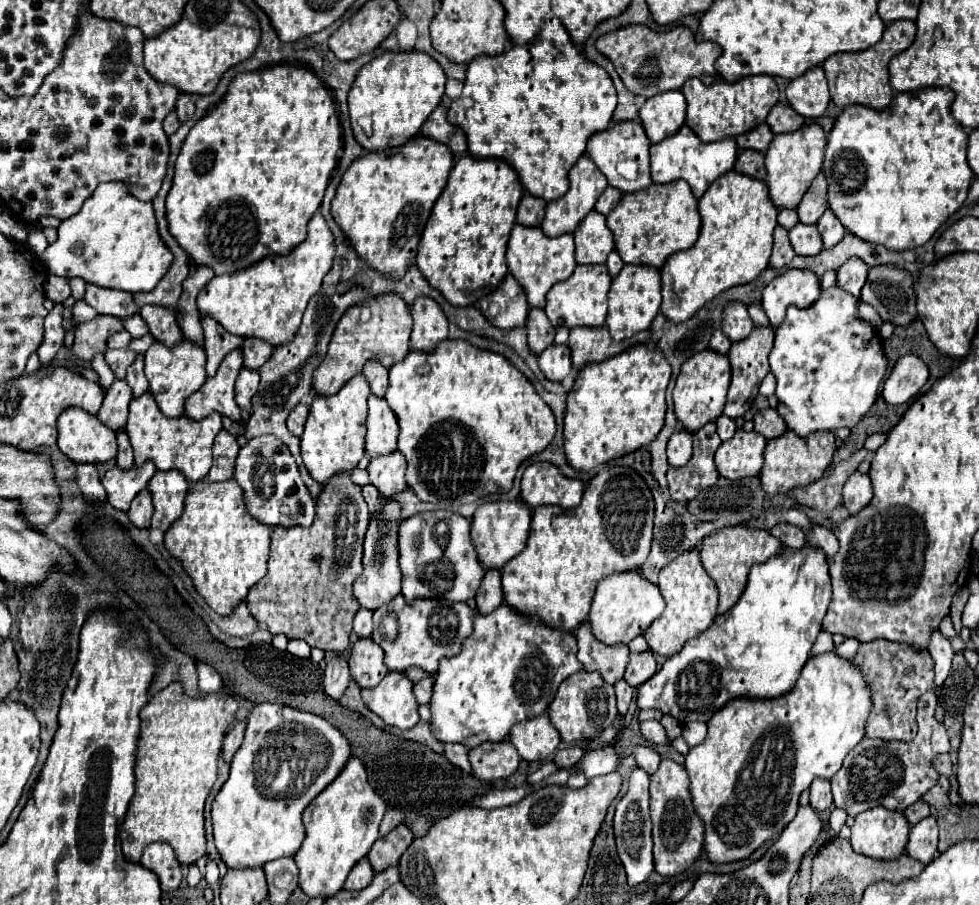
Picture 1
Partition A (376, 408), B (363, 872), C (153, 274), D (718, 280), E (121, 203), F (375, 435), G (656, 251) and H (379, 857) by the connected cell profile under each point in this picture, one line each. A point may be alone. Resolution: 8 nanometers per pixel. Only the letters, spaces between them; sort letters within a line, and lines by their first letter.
A F
B
C E
D
G
H

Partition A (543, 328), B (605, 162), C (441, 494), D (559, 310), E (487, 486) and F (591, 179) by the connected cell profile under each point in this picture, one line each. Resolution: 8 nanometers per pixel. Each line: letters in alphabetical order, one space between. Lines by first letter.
A
B
C E
D
F

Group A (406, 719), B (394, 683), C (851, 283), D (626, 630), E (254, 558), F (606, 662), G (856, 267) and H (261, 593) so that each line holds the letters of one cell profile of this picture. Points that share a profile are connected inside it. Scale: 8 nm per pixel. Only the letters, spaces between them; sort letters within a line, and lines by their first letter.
A B
C G
D
E
F
H

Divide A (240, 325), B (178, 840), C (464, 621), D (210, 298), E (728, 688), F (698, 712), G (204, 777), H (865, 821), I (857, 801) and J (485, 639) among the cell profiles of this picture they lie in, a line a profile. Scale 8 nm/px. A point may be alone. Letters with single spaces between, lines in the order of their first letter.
A D
B G
C
E F
H
I
J

